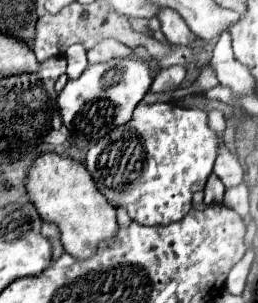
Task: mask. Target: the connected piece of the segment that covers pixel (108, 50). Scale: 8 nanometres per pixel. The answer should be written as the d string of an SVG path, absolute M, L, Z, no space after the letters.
M105 39L105 41L97 43L93 49L89 49L89 53L87 53L89 63L103 63L103 61L131 57L131 55L133 55L133 51L115 39Z

